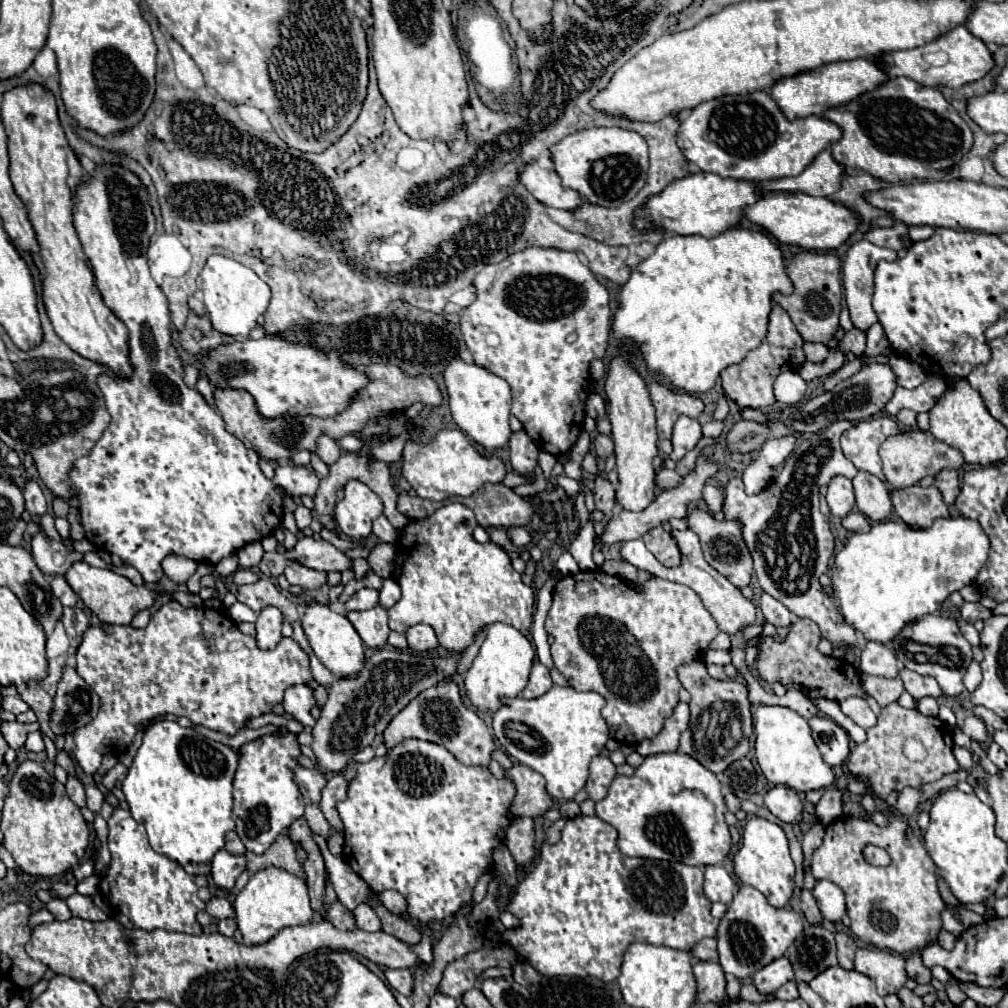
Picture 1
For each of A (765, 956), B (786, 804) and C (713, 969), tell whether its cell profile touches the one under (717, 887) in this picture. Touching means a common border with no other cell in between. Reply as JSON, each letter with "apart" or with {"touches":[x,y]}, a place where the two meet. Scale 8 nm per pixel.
{"A":{"touches":[732,895]},"B":"apart","C":"apart"}

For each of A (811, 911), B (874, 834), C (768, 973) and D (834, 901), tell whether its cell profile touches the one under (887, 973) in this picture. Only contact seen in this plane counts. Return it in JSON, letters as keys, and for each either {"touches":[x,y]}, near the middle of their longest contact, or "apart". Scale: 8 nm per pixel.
{"A":"apart","B":{"touches":[884,949]},"C":"apart","D":"apart"}

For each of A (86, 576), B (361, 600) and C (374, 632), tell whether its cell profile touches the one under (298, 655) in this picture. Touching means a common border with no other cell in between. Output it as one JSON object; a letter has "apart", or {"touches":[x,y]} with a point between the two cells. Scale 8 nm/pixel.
{"A":{"touches":[116,623]},"B":"apart","C":"apart"}

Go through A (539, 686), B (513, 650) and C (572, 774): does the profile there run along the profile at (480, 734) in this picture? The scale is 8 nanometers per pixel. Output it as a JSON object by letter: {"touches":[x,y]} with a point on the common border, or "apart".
{"A":"apart","B":{"touches":[472,706]},"C":{"touches":[493,734]}}

